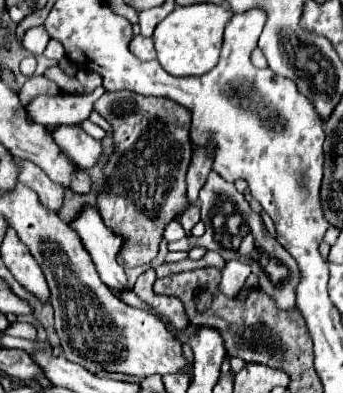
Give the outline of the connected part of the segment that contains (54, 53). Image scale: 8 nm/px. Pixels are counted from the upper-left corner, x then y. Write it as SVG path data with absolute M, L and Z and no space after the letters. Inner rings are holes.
M51 39L43 55L45 55L47 59L55 59L55 61L61 61L61 59L65 57L65 51L63 51L63 45L61 45L59 41L55 41L55 39Z

